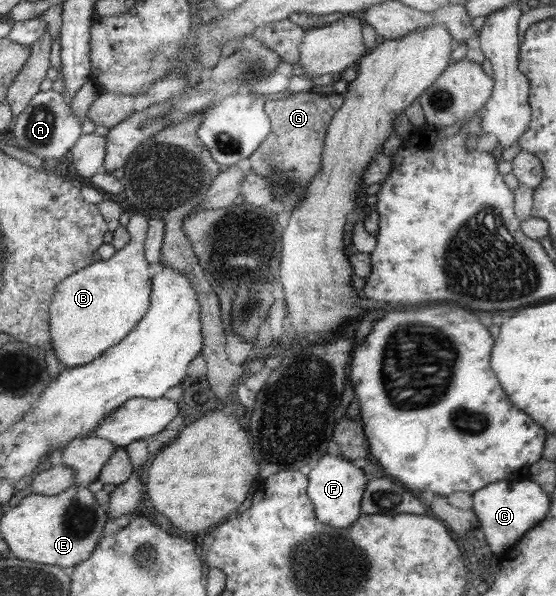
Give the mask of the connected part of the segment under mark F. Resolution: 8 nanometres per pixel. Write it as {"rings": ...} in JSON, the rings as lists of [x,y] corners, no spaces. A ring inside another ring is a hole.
{"rings":[[[329,452],[319,458],[309,472],[309,498],[314,504],[319,523],[333,527],[337,531],[354,526],[362,517],[362,497],[366,494],[367,480],[365,474],[351,464],[351,460],[342,455],[332,455]]]}

